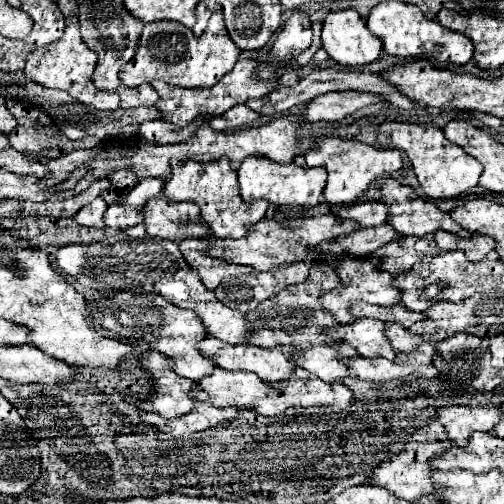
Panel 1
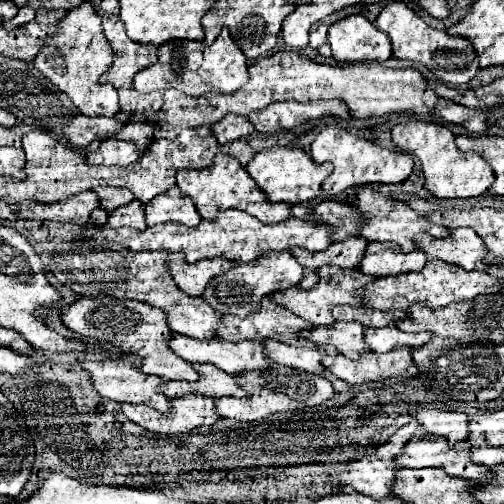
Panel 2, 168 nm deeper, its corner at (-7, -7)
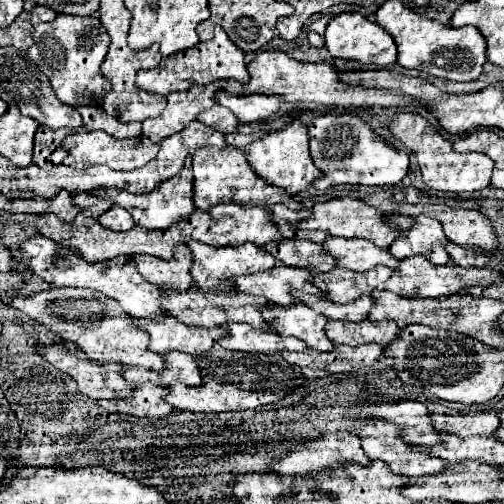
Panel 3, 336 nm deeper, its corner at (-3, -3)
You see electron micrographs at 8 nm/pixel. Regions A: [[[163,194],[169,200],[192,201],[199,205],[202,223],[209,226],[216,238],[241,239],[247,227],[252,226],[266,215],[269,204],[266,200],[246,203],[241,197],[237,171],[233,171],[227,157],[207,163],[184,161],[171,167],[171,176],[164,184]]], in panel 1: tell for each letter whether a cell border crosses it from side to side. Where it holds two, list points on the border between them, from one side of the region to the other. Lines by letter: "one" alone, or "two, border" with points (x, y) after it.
A: one

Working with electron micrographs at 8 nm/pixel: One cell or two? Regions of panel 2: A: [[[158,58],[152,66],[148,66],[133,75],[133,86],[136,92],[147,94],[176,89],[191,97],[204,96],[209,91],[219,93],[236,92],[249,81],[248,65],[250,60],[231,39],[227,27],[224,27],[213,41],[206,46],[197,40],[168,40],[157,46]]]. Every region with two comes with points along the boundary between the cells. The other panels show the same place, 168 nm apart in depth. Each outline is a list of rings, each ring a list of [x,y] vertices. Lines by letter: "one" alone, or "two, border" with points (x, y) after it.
A: one

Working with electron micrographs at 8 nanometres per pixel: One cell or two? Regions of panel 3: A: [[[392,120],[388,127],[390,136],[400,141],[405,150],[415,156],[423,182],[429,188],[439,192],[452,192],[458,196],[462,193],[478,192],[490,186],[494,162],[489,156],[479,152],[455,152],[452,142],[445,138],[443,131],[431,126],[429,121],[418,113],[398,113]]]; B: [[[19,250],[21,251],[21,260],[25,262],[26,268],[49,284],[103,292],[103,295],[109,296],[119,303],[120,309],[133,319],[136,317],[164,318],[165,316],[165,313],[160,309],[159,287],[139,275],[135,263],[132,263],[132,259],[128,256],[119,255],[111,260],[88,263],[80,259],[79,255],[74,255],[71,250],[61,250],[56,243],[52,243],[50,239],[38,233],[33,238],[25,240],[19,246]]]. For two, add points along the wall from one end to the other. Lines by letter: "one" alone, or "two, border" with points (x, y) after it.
A: one
B: one

